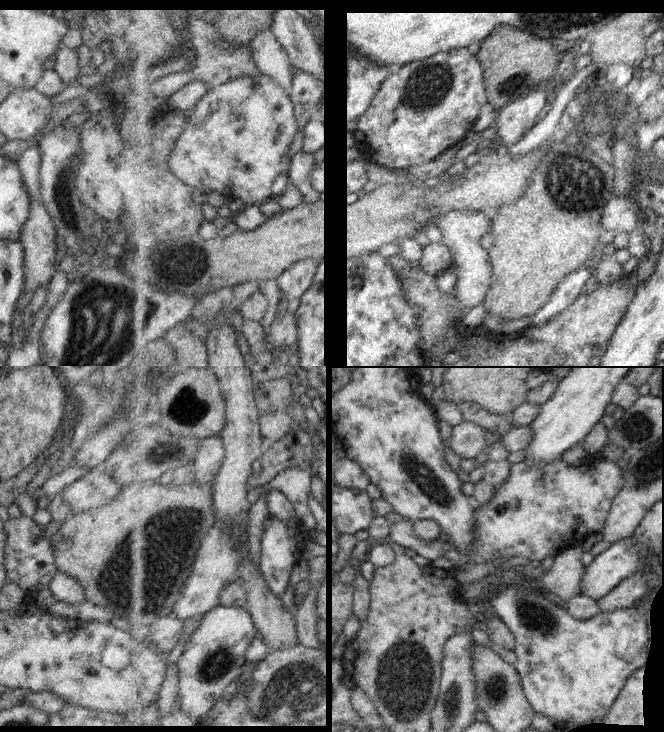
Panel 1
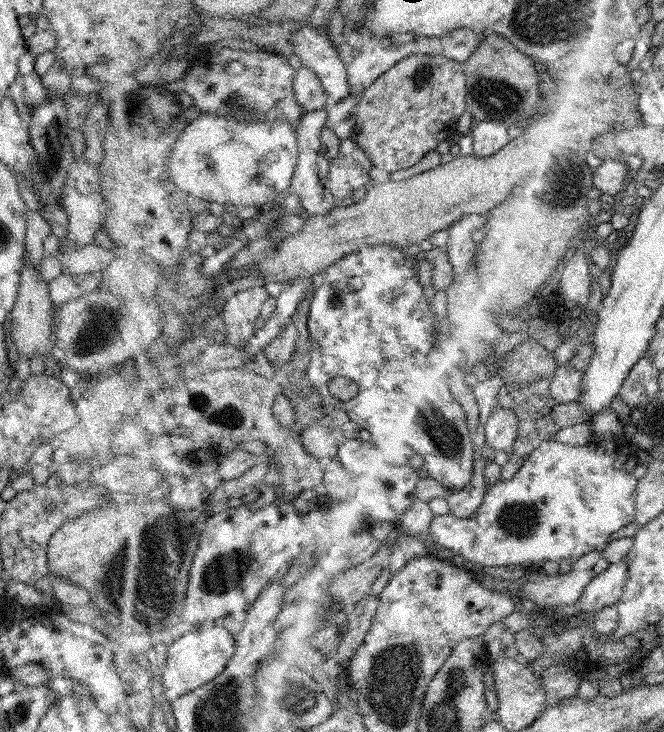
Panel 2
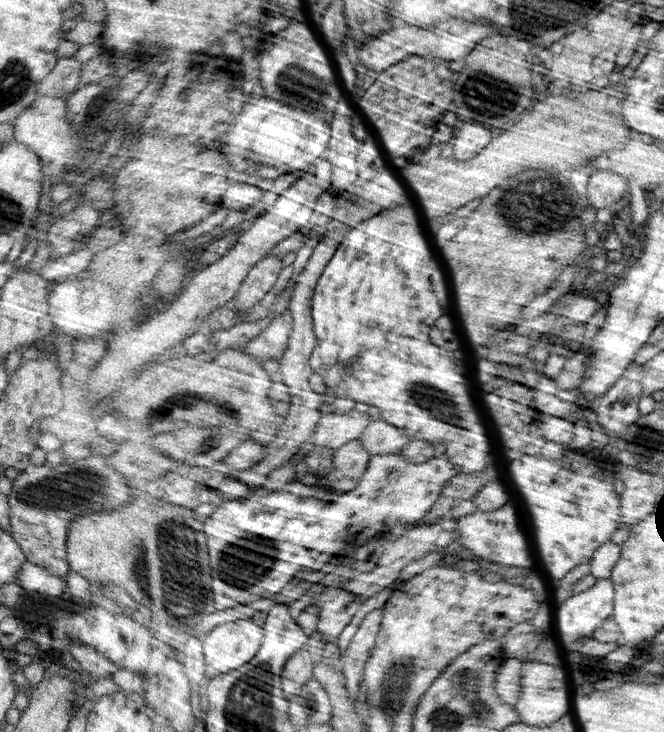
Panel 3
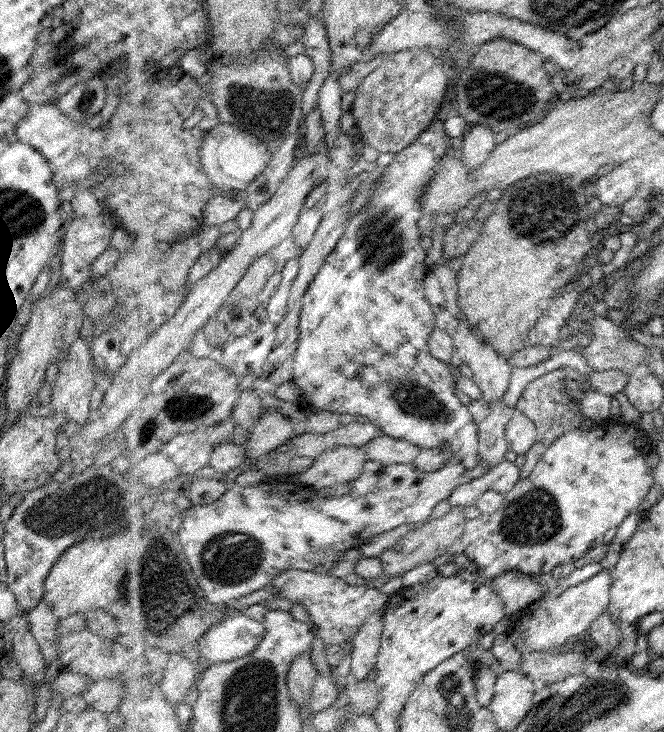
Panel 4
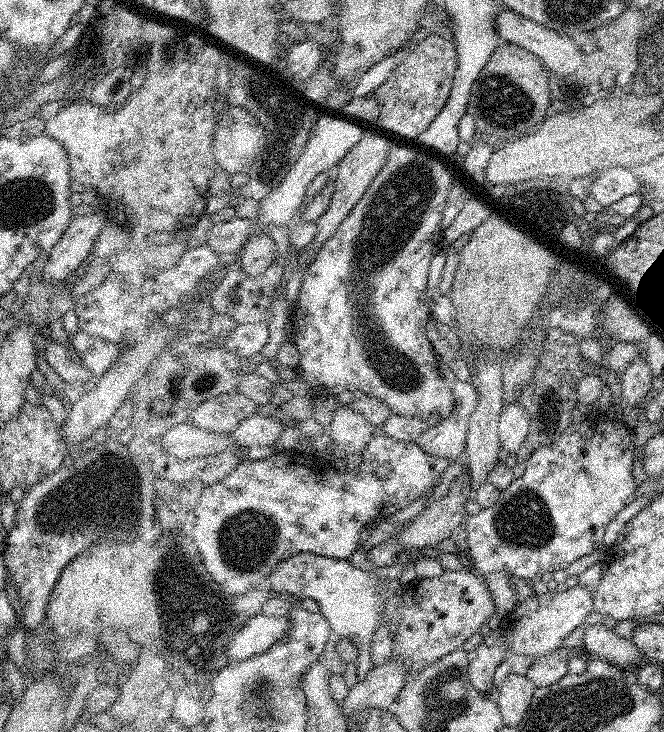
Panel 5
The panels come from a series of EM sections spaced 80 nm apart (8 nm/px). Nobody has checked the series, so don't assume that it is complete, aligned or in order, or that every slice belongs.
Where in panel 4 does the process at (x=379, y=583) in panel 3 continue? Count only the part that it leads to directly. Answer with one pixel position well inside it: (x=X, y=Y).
(x=421, y=546)

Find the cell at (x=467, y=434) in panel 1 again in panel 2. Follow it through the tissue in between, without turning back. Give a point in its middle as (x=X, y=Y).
(x=503, y=430)

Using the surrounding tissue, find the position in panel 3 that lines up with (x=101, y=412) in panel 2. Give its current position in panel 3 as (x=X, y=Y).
(x=84, y=395)

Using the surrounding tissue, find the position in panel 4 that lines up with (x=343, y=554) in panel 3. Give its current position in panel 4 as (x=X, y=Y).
(x=336, y=556)

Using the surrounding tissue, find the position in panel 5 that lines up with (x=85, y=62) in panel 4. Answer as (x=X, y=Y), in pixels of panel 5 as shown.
(x=112, y=54)

